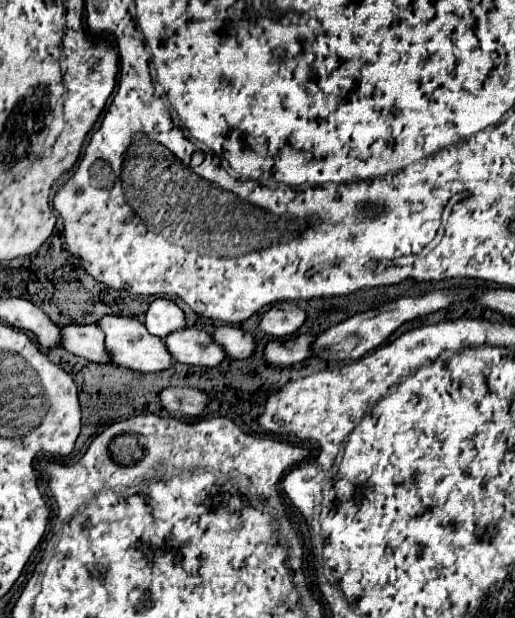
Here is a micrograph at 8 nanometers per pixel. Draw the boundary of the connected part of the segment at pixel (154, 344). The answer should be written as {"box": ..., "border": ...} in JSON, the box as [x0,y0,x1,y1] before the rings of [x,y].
{"box":[96,315,172,373],"border":[[[104,315],[96,323],[104,335],[106,335],[106,349],[110,355],[110,361],[134,371],[150,373],[150,371],[162,371],[168,369],[172,363],[172,355],[168,353],[164,341],[156,335],[150,335],[146,325],[132,317],[120,317],[120,315]]]}

